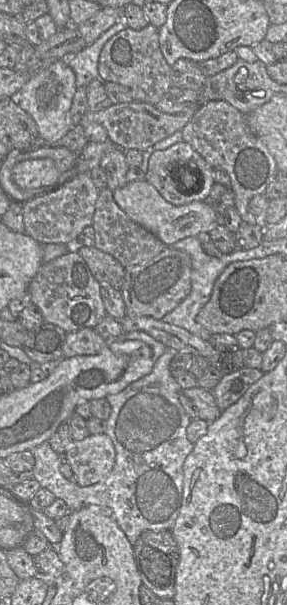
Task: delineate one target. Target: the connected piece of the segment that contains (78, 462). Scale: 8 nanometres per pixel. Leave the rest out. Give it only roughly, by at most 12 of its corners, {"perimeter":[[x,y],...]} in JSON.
{"perimeter":[[106,434],[73,440],[64,456],[79,486],[104,479],[116,451]]}

